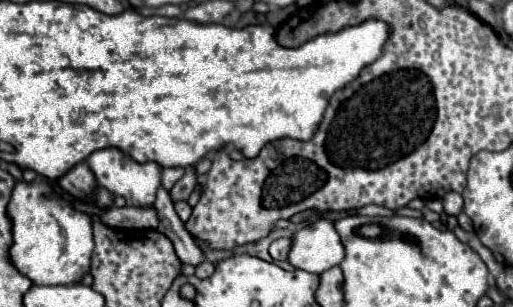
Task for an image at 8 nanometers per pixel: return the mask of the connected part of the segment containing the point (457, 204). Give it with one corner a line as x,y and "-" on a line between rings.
449,191
445,195
445,199
443,199
443,207
445,207
447,215
459,215
461,209
463,209
463,197
461,197
461,193

